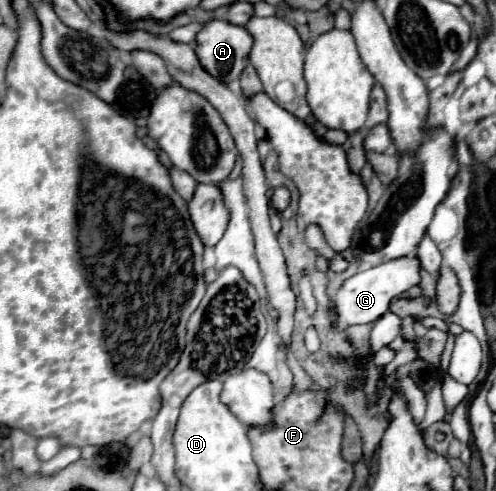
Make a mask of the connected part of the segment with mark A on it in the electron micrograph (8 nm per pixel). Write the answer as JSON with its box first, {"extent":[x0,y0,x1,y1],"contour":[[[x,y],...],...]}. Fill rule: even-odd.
{"extent":[195,21,253,83],"contour":[[[211,21],[197,33],[195,55],[201,63],[201,67],[211,77],[215,77],[223,83],[231,83],[231,81],[237,81],[239,75],[243,73],[243,69],[247,67],[247,63],[249,63],[247,57],[249,57],[251,45],[253,45],[253,39],[249,37],[249,33],[245,33],[245,27],[229,25],[227,21]]]}

